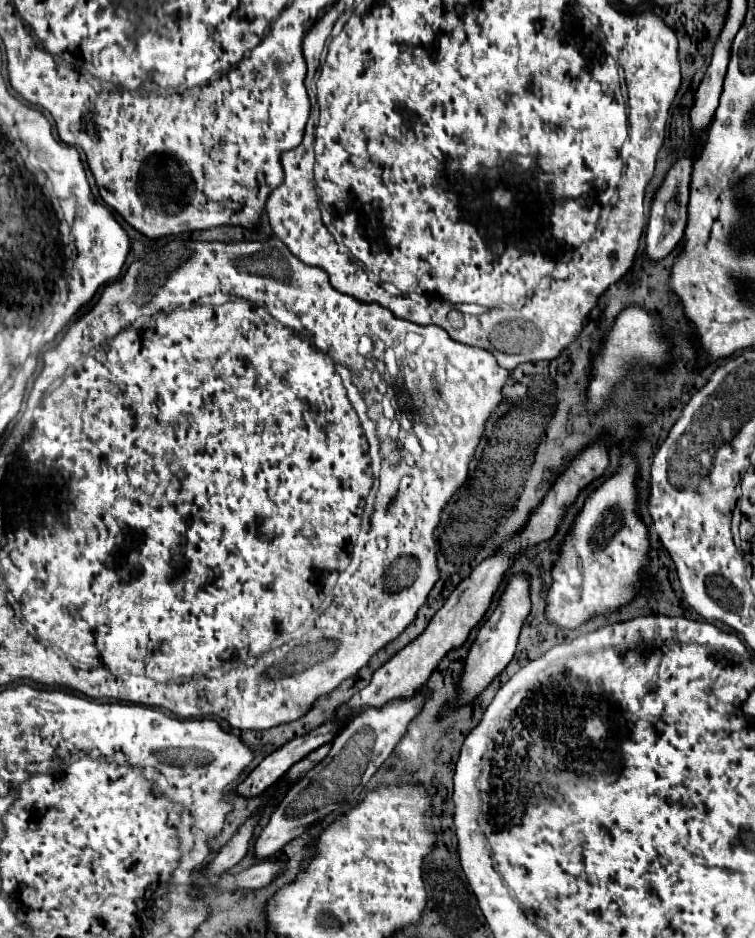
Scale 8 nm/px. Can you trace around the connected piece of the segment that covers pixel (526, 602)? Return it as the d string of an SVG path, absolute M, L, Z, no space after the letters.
M514 573L498 601L498 607L494 609L490 619L480 627L478 637L470 647L468 661L460 679L460 693L456 703L474 701L492 683L492 679L512 661L520 629L528 615L530 615L530 577L526 573Z

